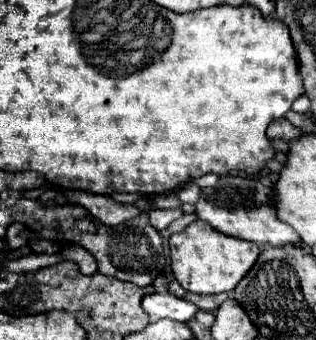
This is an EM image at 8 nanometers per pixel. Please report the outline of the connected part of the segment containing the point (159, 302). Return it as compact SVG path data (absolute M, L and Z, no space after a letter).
M150 293L150 295L146 295L146 297L142 299L142 309L150 315L150 321L158 321L158 319L164 319L164 317L168 317L168 319L172 319L172 321L188 321L188 319L192 319L194 313L198 311L196 305L188 303L186 299L174 297L172 293Z

